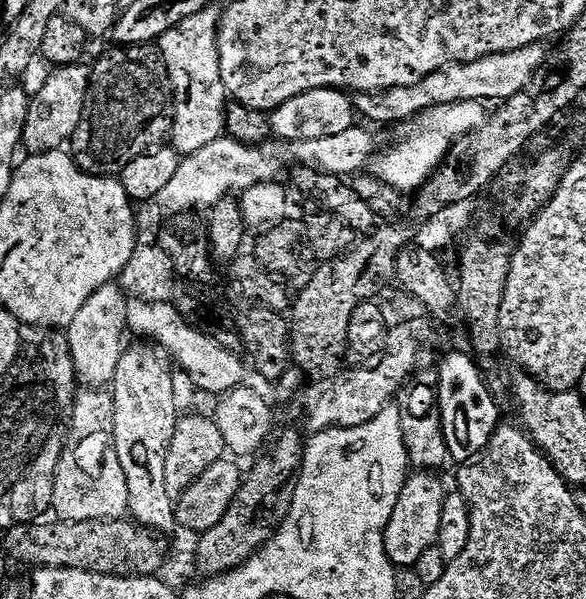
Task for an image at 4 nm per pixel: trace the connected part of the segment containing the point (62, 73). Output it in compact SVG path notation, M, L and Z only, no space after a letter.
M85 63L67 64L59 67L46 80L46 85L30 101L28 118L26 119L26 129L22 131L22 144L25 151L30 154L41 154L44 152L53 152L61 149L62 144L78 127L82 124L82 115L88 112L88 97L92 92L92 72L89 67L85 68Z

